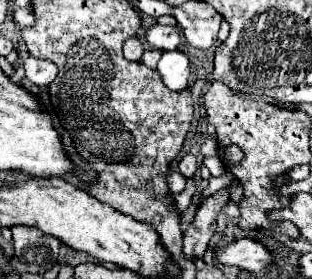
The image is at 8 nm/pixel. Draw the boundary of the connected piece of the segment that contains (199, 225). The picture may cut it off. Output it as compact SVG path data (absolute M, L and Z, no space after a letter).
M221 189L219 193L211 195L199 209L197 215L193 219L193 223L187 227L187 231L183 233L183 255L189 261L201 259L207 251L207 245L217 229L215 219L221 211L223 205L227 205L229 201L229 193L227 189Z

